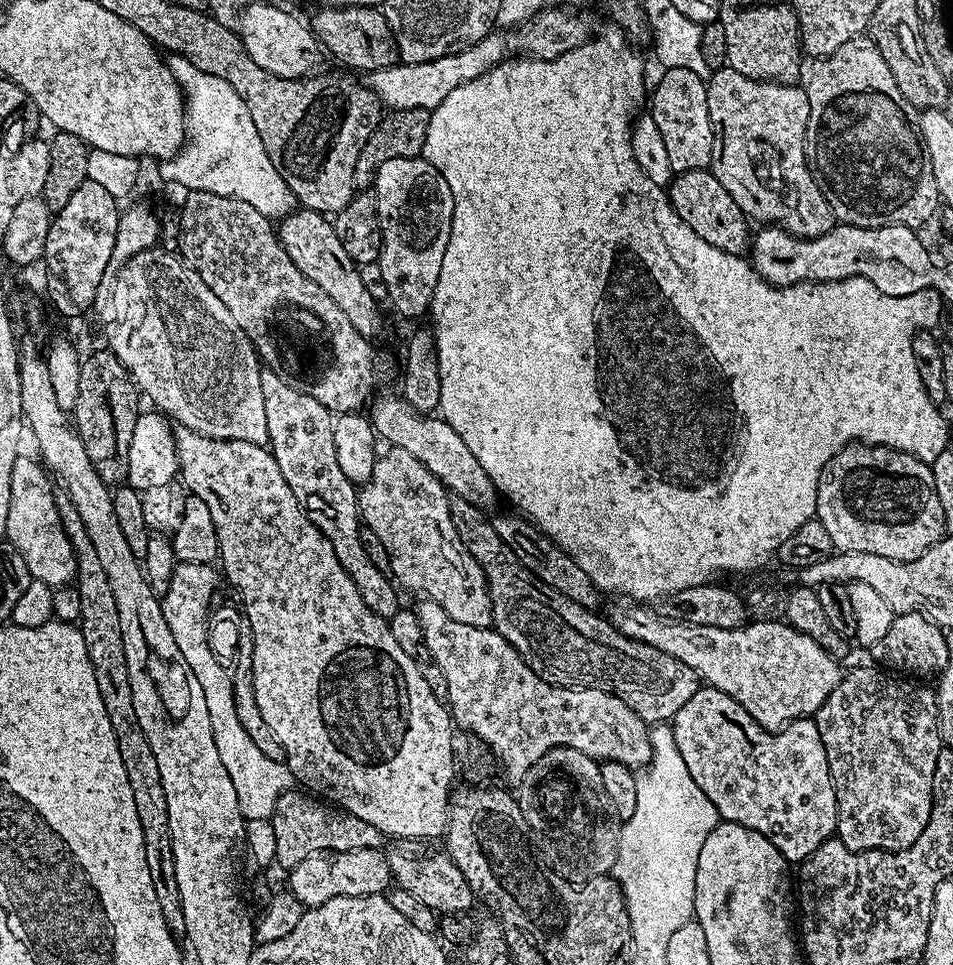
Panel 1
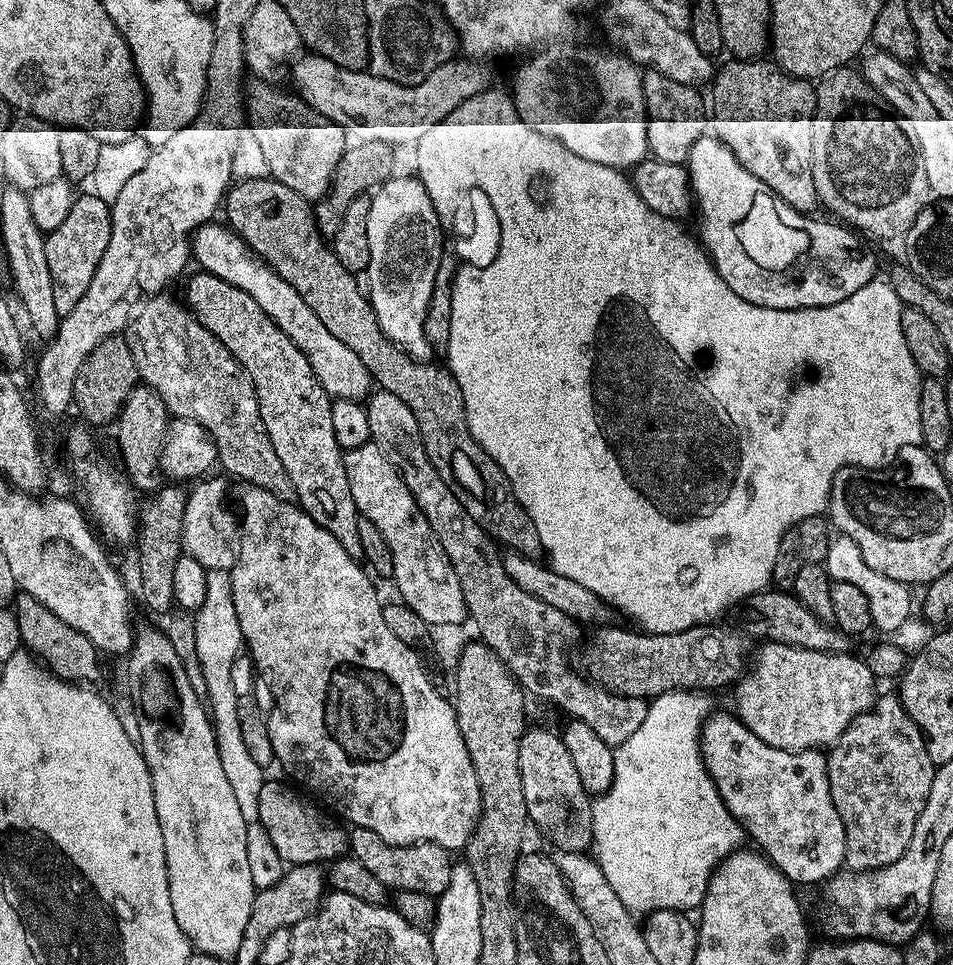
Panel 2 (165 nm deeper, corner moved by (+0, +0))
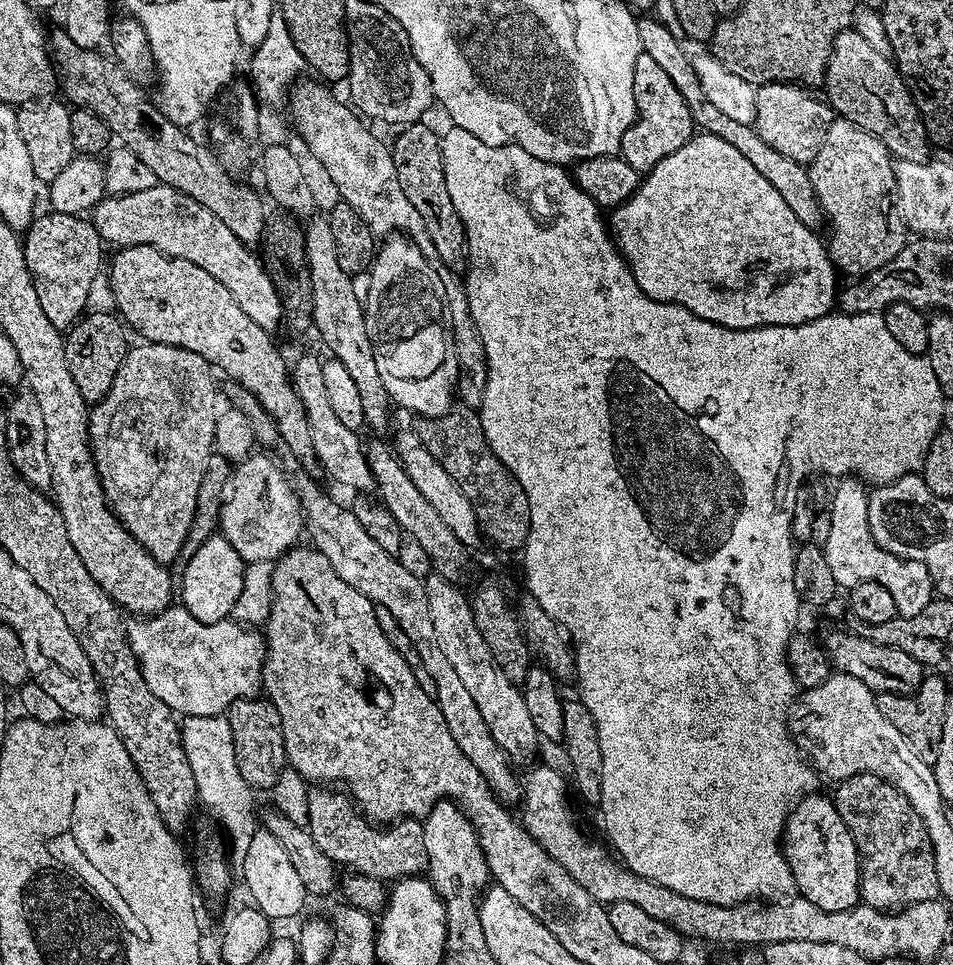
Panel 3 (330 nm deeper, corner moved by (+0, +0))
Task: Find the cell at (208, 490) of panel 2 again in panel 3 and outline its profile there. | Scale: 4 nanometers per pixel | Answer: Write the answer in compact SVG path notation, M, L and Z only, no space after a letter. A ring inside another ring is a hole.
M253 454L231 469L220 510L219 535L230 542L245 565L279 560L289 548L297 547L296 539L305 531L293 481L268 457L271 455L260 455L264 456Z

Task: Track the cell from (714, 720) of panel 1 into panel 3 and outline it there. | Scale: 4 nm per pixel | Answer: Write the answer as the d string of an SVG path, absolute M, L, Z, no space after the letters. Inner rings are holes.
M809 794L792 805L788 820L784 824L782 847L784 857L792 871L792 883L799 895L809 899L816 906L826 911L846 910L860 900L860 856L854 846L854 838L850 830L846 830L846 822L838 814L835 803L821 794Z

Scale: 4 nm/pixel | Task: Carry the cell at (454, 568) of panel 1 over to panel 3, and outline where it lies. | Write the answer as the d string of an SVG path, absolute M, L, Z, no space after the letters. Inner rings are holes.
M304 356L291 369L292 384L296 387L301 402L304 404L306 416L310 422L312 448L316 451L316 459L340 484L356 490L368 490L373 487L372 470L368 465L368 454L365 445L360 445L357 429L342 426L338 414L334 414L334 406L330 406L330 394L327 393L326 378L322 376L321 357Z

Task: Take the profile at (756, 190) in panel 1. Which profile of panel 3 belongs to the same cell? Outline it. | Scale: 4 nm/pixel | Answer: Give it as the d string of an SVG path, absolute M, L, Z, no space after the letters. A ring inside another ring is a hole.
M795 82L761 84L756 89L756 132L766 145L805 166L822 150L826 130L834 119L827 99L819 100L816 95L813 89Z

